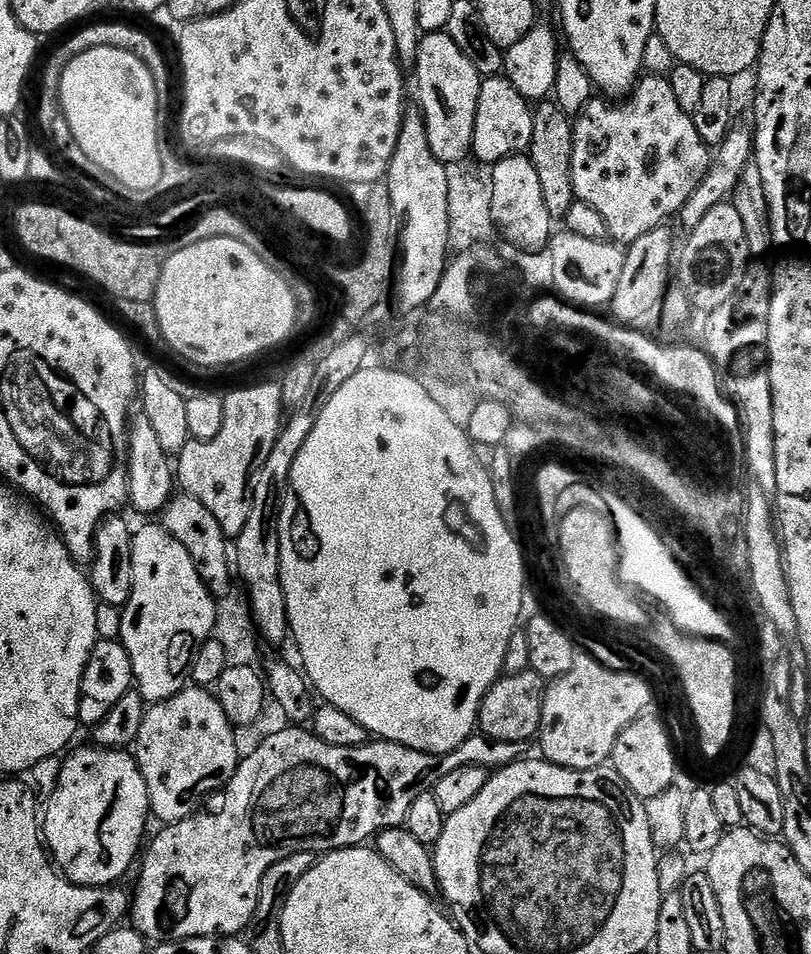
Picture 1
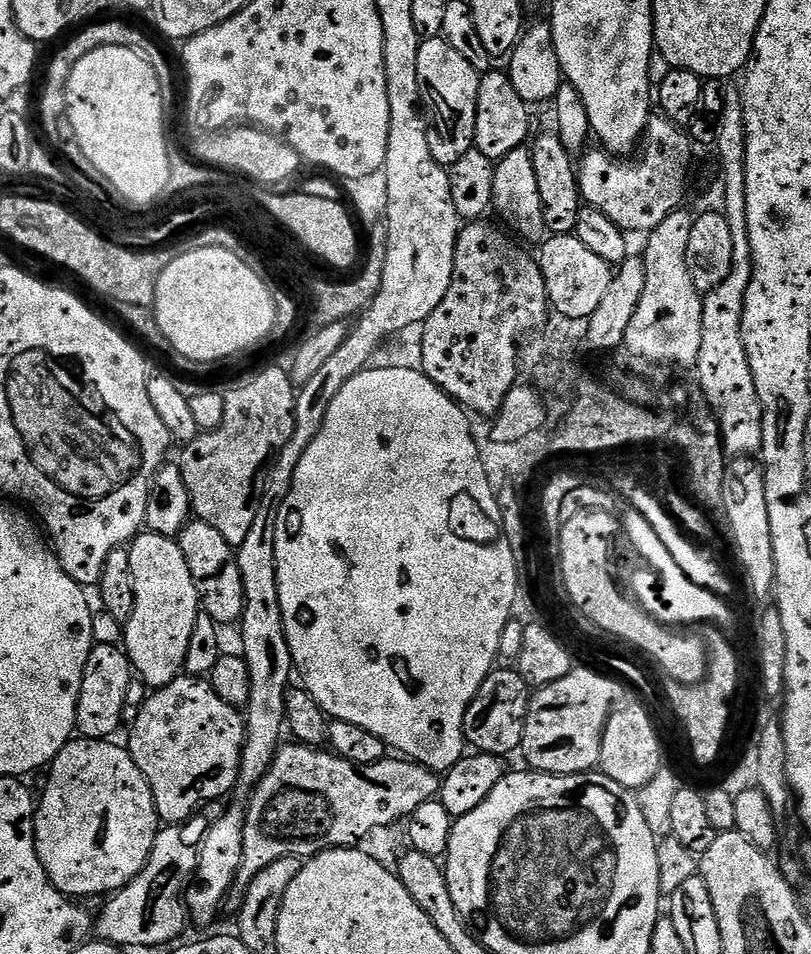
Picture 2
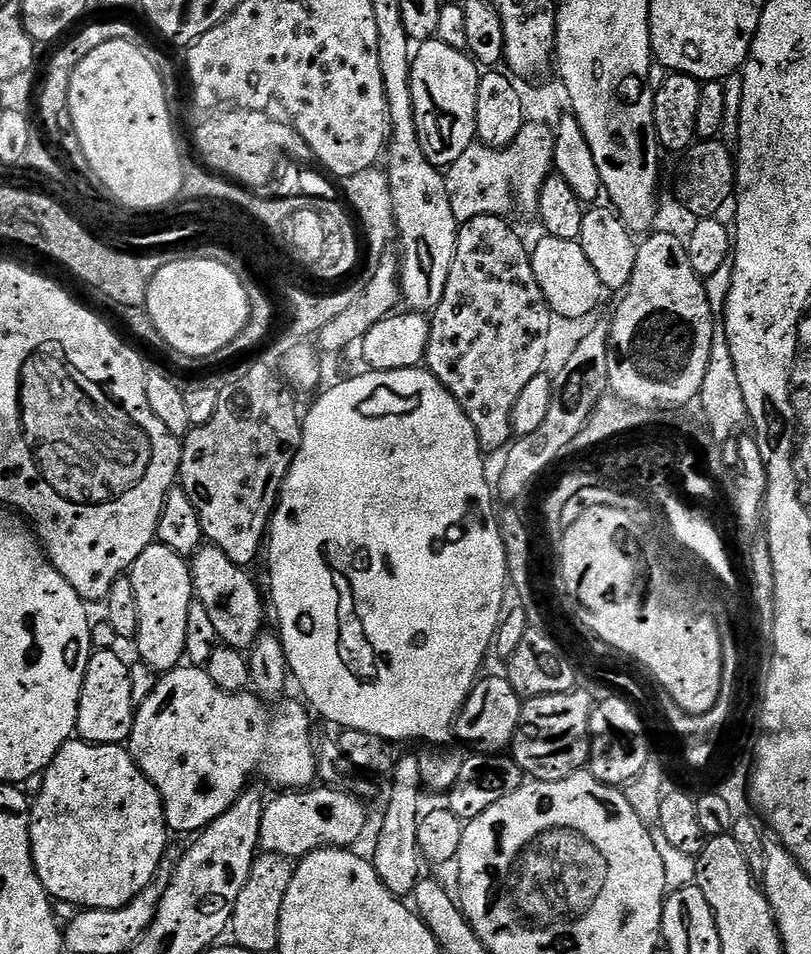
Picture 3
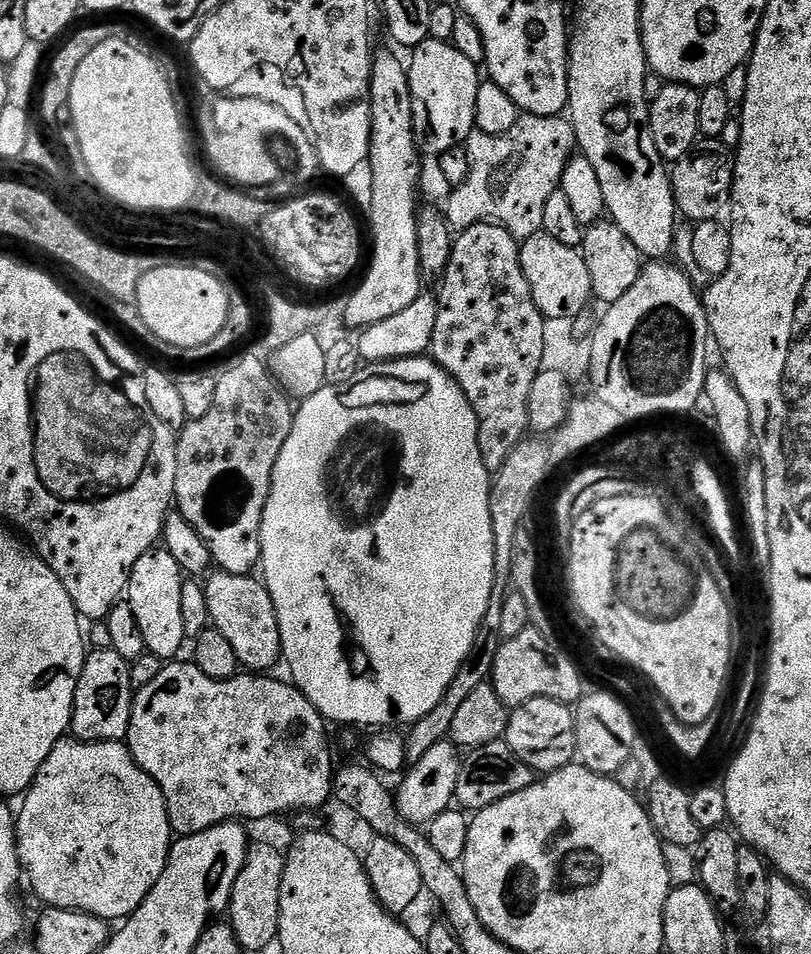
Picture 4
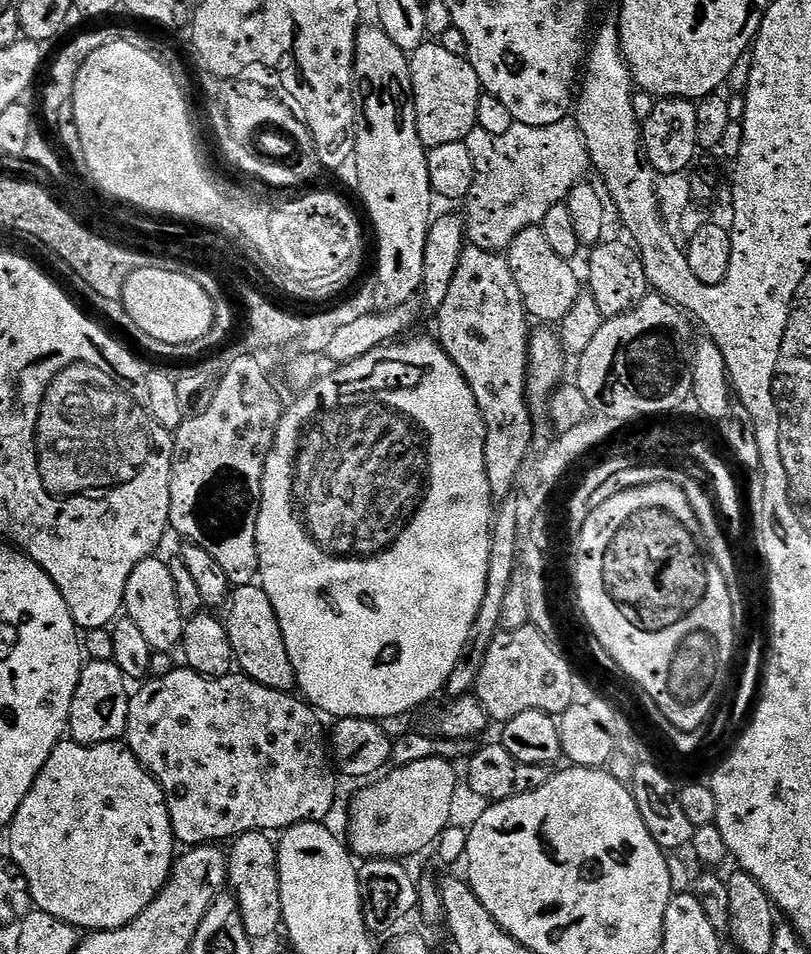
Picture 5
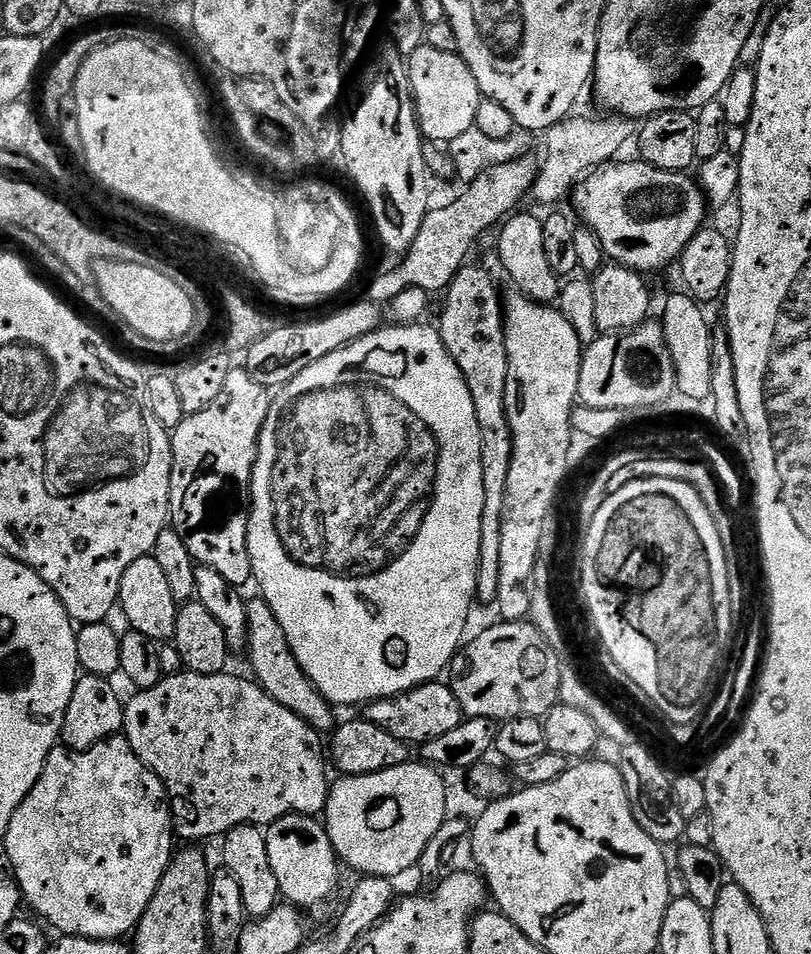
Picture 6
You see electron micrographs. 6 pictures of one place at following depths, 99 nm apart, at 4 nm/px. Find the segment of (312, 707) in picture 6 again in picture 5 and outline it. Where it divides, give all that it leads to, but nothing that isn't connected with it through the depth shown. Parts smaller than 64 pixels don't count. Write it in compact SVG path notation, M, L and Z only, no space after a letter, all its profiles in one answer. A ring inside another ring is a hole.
M256 584L233 587L228 593L222 619L226 634L230 638L235 667L243 675L270 690L292 692L296 682L296 671L290 662L286 642L282 638L278 614L274 614L274 606L270 606L270 598L263 587Z

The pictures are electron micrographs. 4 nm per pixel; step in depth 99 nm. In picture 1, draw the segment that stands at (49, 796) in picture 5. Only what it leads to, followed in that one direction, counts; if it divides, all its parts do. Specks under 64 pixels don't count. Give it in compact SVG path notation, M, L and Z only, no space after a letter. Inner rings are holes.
M73 747L63 757L56 789L48 800L48 809L42 812L42 839L55 867L70 883L82 888L107 888L120 882L132 863L133 868L137 863L150 821L150 805L146 778L142 778L131 751L91 747Z

